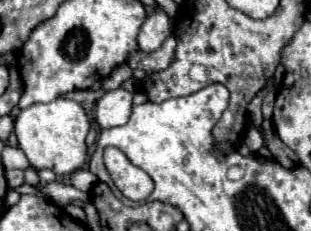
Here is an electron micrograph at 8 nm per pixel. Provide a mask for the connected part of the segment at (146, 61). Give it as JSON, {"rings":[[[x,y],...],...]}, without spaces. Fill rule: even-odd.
{"rings":[[[170,36],[162,44],[162,48],[156,50],[156,52],[144,54],[144,52],[136,50],[128,58],[128,64],[130,64],[130,68],[140,68],[140,70],[146,70],[146,72],[160,72],[160,70],[166,70],[172,64],[174,54],[176,54],[176,38]]]}

